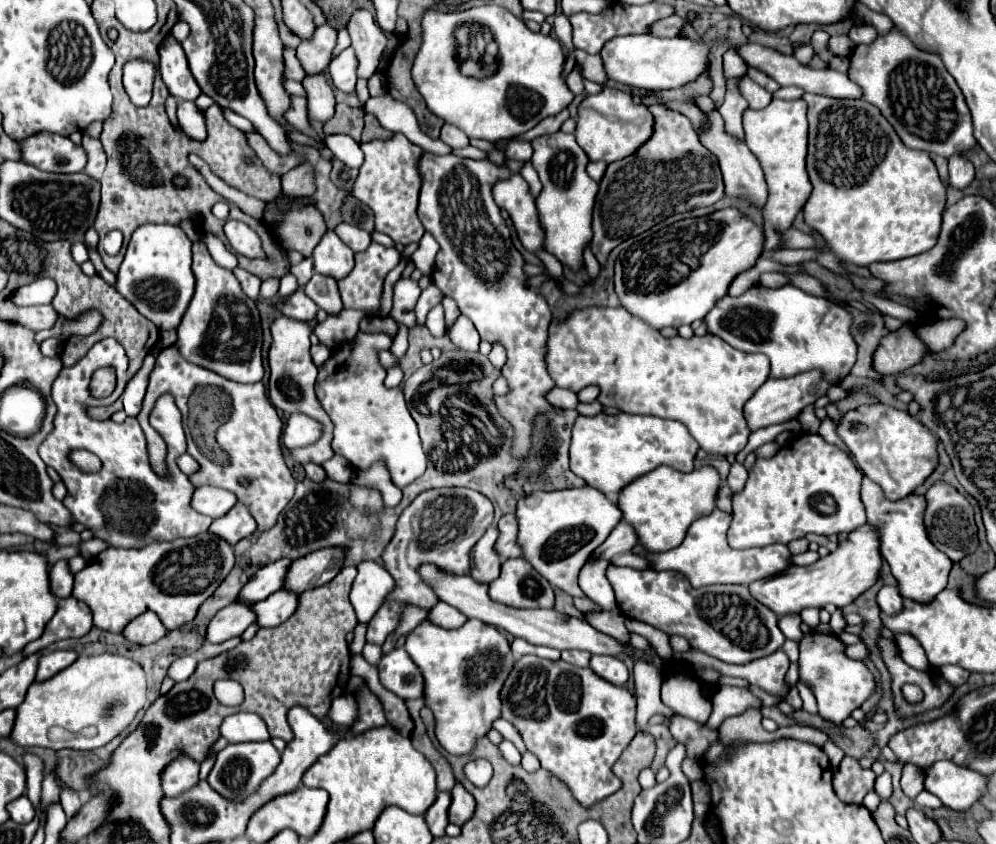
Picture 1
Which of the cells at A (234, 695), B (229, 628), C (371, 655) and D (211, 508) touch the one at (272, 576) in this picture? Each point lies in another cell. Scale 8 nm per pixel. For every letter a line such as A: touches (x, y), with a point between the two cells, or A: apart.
A: apart
B: touches (242, 603)
C: apart
D: apart

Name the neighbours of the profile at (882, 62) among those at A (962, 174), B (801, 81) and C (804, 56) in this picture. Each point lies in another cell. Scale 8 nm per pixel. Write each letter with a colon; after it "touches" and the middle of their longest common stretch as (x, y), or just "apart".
A: touches (959, 153)
B: touches (856, 83)
C: apart

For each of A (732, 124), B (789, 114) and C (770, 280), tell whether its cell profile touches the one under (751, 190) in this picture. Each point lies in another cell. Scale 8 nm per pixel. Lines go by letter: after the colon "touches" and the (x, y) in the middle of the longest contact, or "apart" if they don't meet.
A: touches (725, 130)
B: touches (762, 172)
C: apart

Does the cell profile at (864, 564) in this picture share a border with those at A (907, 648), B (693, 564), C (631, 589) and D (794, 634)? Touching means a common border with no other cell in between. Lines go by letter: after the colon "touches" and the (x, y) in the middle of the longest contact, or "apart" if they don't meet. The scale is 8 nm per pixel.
A: apart
B: touches (769, 577)
C: touches (760, 603)
D: touches (789, 614)

